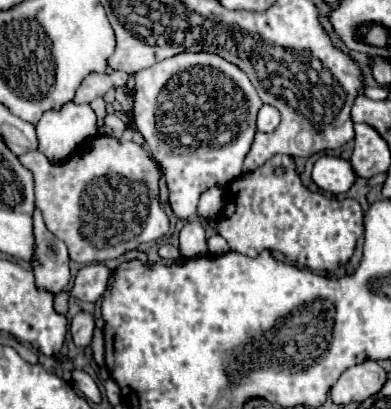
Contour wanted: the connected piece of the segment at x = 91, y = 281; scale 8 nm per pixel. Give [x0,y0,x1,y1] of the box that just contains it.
[70,264,110,302]

